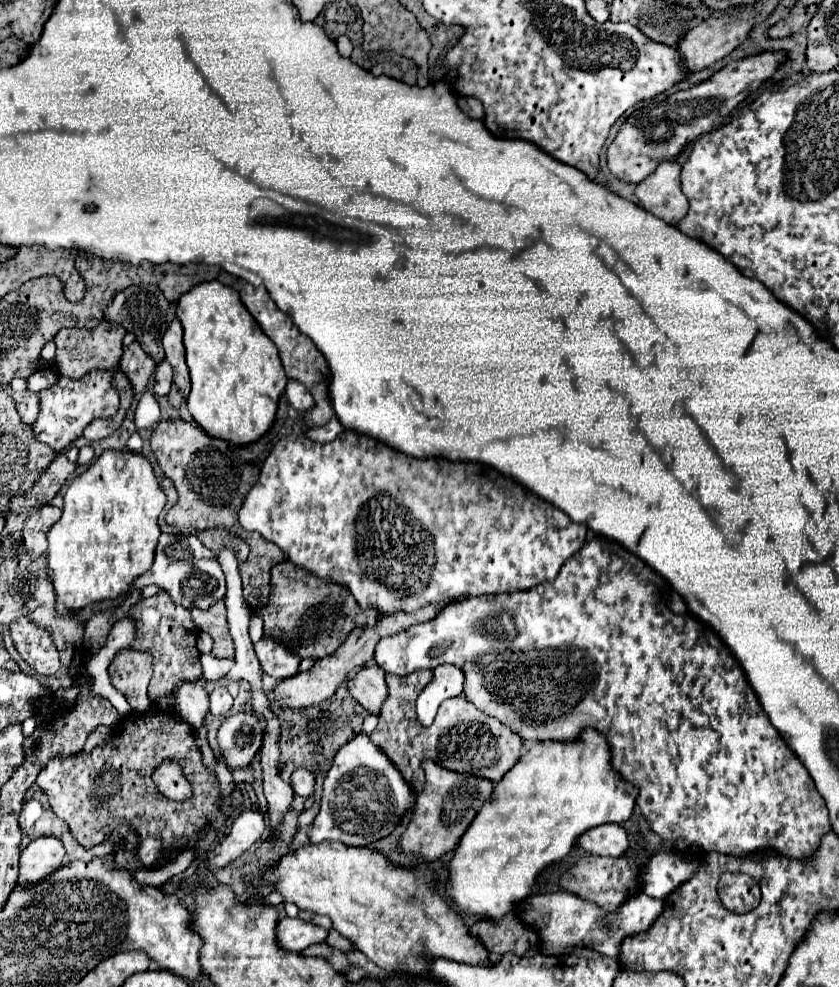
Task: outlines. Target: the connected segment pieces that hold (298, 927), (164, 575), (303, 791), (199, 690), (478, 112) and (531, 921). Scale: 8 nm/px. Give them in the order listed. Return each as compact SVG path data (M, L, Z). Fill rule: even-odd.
M281 919L277 925L277 939L279 945L287 951L303 951L309 945L325 943L329 931L323 927L317 927L313 923L307 923L303 919Z
M161 533L153 567L133 583L133 587L137 589L143 589L147 585L159 585L169 593L175 605L181 605L185 609L197 607L201 611L207 611L211 605L225 597L225 577L219 567L217 555L209 551L195 535Z
M297 769L293 775L291 775L291 785L293 785L293 791L297 795L301 795L303 799L313 799L313 793L315 793L315 777L313 773L305 771L305 769Z
M199 679L199 685L185 683L175 695L177 697L175 713L179 713L179 717L195 729L203 725L203 719L209 711L209 695L205 693L203 687L205 687L205 681Z
M459 97L459 107L465 115L473 117L473 119L483 119L483 105L479 99L471 99L471 97Z
M567 891L557 893L537 893L529 895L517 909L519 919L533 927L541 939L541 953L543 955L567 955L573 947L589 947L601 955L619 959L621 943L627 937L639 935L655 923L659 913L663 911L663 901L653 899L645 893L639 893L631 899L627 899L617 913L603 913L597 905L591 905L589 901L583 901Z

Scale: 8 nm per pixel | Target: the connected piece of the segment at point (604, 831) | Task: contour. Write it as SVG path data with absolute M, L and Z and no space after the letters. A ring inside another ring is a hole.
M599 825L585 831L577 845L591 853L591 855L605 855L605 857L621 857L629 849L627 831L621 825Z

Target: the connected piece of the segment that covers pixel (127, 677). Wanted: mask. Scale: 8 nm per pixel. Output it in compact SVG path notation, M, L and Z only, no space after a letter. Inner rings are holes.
M121 649L109 665L109 677L113 687L129 701L135 713L143 713L151 705L151 699L147 695L151 661L151 653Z

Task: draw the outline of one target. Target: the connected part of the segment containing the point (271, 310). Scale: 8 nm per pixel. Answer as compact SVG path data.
M245 283L239 291L241 295L241 301L243 305L247 307L247 311L255 317L255 321L259 323L261 331L277 345L279 349L279 357L283 361L283 367L285 367L285 373L289 379L295 379L299 383L303 383L311 395L315 397L315 409L313 411L307 411L307 425L309 427L319 427L319 425L325 425L333 413L331 413L331 407L329 407L329 365L325 361L325 357L321 355L321 351L313 345L313 341L303 335L291 321L289 315L281 313L277 309L277 305L273 303L273 299L269 297L267 289L265 287L253 287L249 283Z

